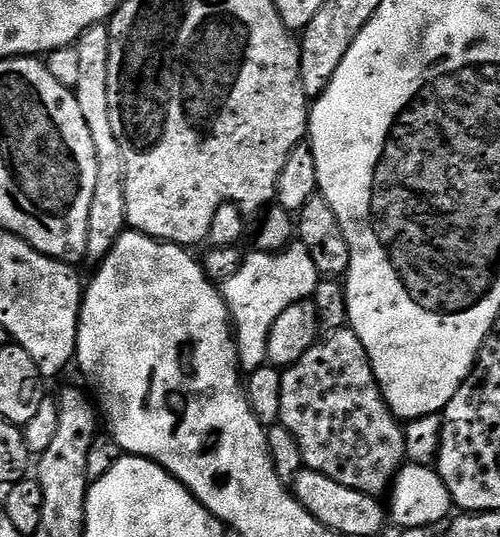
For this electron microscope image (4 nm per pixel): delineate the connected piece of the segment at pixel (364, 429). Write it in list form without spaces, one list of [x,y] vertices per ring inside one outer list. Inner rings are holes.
[[[350,327],[332,332],[305,350],[305,354],[282,369],[282,373],[279,423],[297,440],[303,468],[317,470],[317,474],[325,474],[325,478],[333,478],[333,482],[341,482],[341,486],[368,492],[376,498],[382,497],[382,492],[384,495],[390,489],[395,473],[407,460],[404,425],[389,410],[387,400],[375,380],[369,354],[365,346],[361,346],[361,338],[357,338]]]

